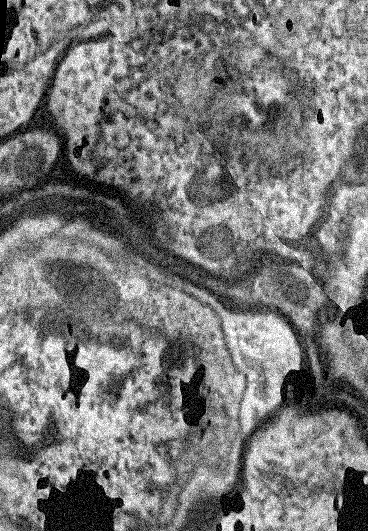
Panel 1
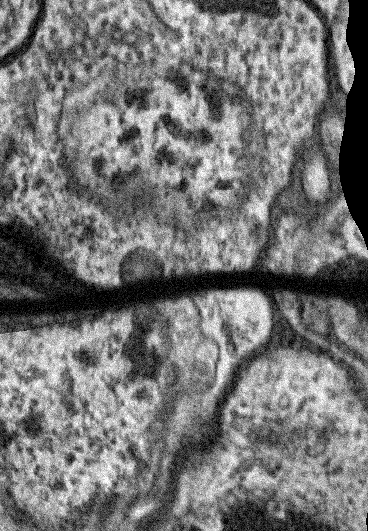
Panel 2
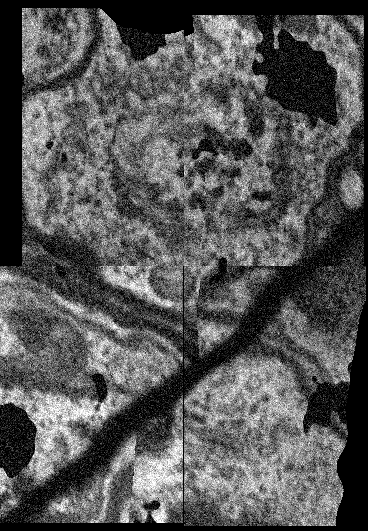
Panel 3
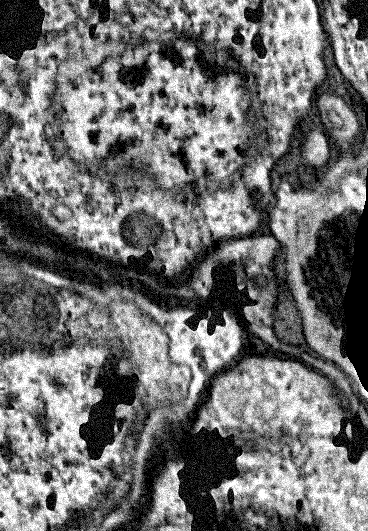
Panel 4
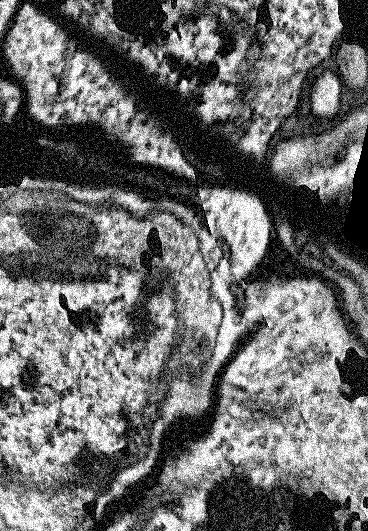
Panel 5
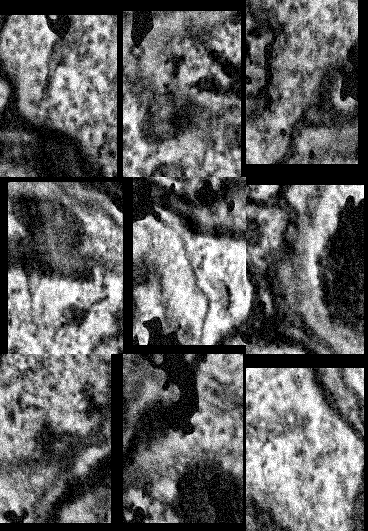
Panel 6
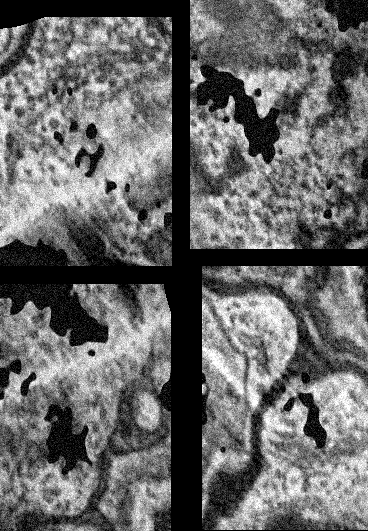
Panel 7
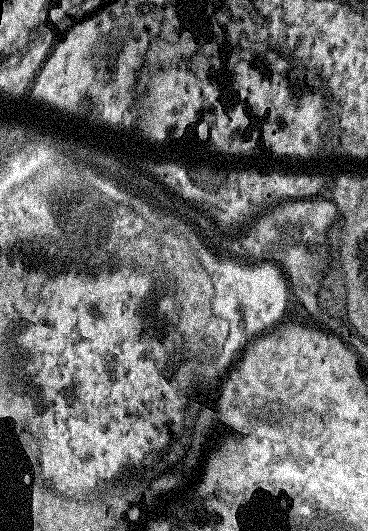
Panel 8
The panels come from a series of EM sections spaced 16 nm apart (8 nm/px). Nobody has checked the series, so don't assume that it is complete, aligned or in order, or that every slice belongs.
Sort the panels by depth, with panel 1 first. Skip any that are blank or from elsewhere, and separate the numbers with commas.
1, 7, 6, 5, 3, 2, 8, 4

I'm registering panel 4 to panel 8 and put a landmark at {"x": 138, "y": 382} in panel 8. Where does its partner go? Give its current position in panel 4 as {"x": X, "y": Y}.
{"x": 72, "y": 433}

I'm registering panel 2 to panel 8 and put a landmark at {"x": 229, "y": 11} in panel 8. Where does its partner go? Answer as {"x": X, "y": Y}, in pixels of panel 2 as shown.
{"x": 137, "y": 30}

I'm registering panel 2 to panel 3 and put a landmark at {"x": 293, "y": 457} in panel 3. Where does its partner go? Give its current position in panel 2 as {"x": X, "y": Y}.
{"x": 343, "y": 459}

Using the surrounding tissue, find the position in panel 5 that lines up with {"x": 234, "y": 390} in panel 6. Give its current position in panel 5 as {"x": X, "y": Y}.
{"x": 263, "y": 398}

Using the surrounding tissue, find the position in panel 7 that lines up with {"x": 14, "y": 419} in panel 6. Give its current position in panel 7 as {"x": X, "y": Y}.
{"x": 269, "y": 225}

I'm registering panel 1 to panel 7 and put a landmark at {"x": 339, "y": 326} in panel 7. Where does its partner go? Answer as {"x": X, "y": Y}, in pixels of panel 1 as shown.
{"x": 342, "y": 364}

